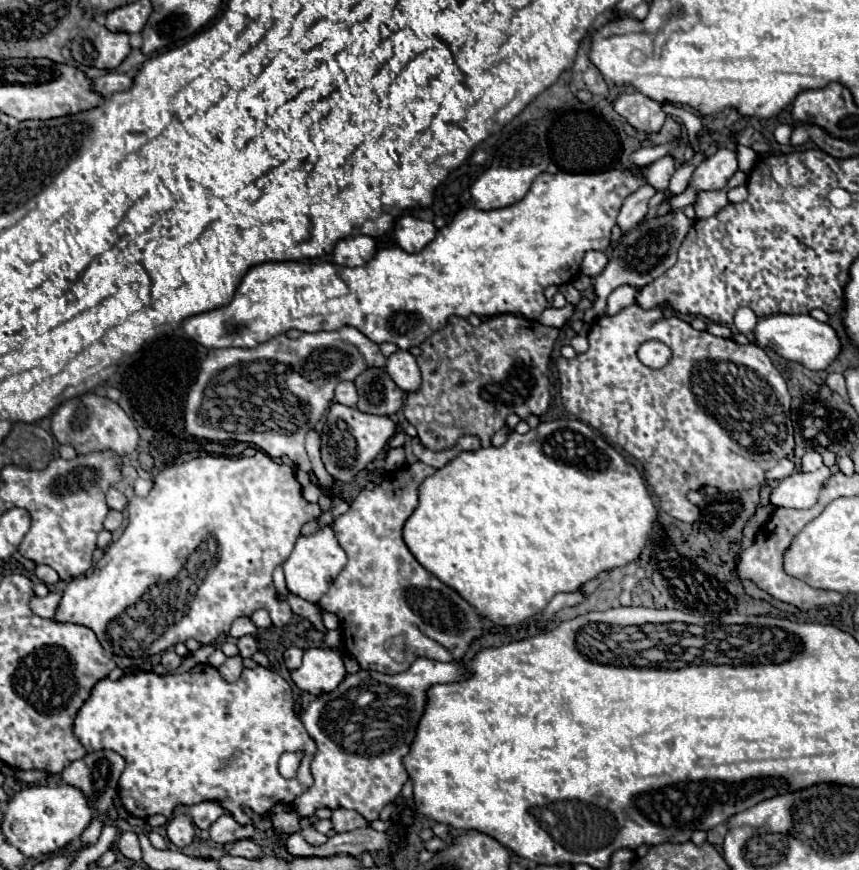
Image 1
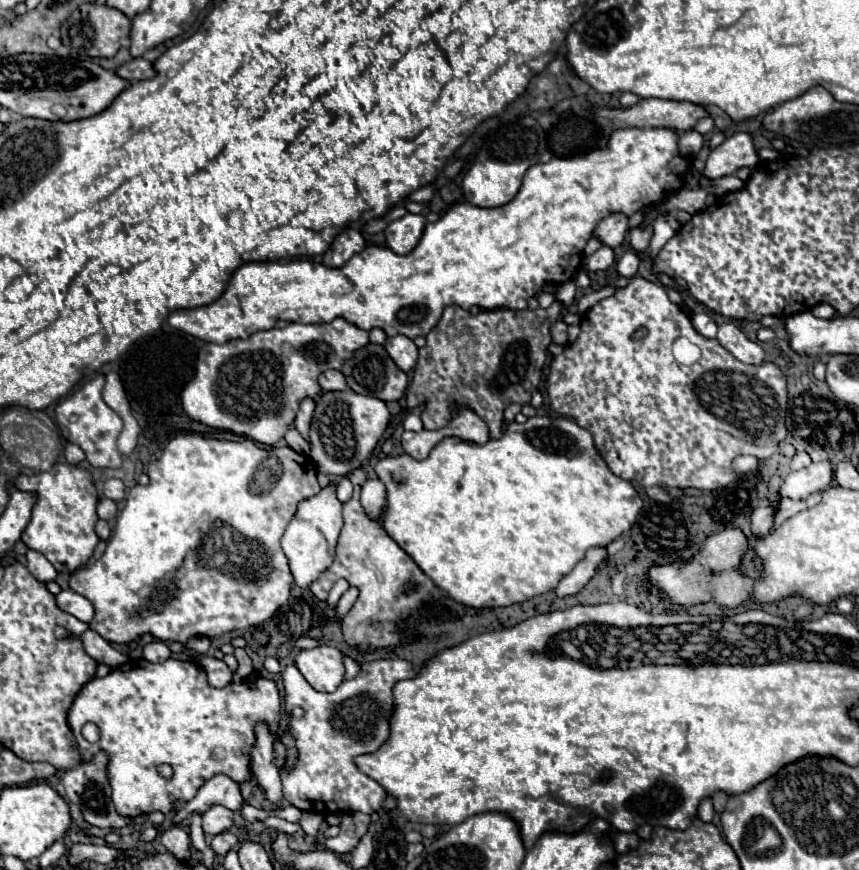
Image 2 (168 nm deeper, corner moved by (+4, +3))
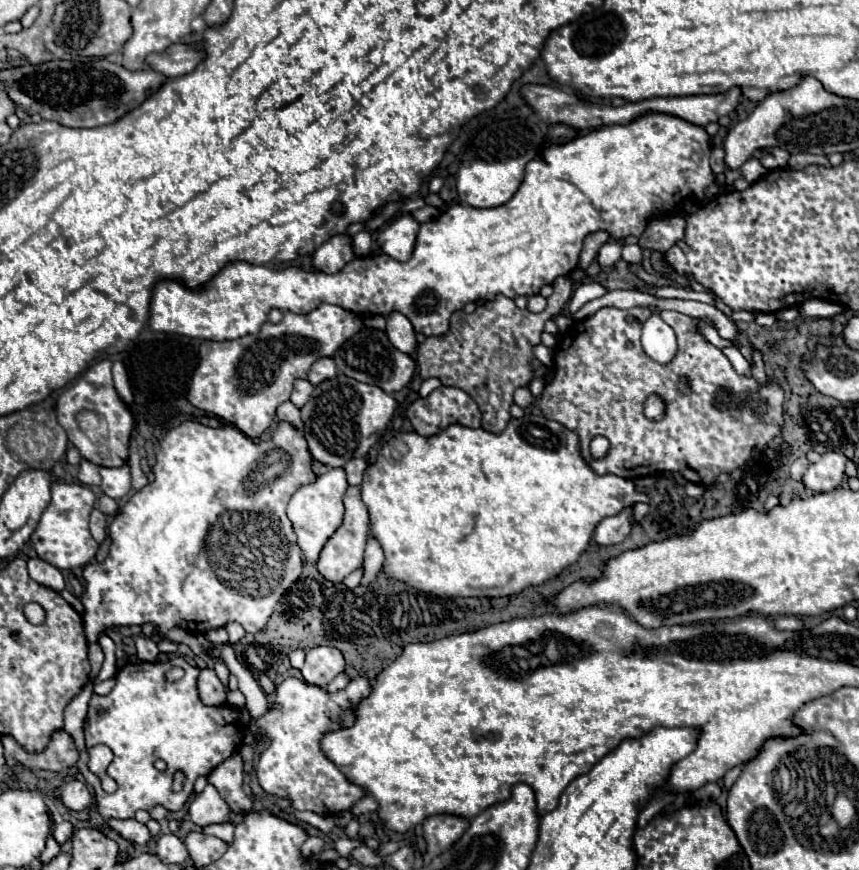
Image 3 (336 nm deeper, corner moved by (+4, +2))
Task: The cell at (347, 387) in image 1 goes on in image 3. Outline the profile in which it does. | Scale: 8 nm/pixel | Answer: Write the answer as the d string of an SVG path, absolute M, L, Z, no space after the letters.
M319 359L317 363L313 363L311 371L309 371L309 383L311 385L319 385L327 379L337 377L337 367L333 363L333 359Z

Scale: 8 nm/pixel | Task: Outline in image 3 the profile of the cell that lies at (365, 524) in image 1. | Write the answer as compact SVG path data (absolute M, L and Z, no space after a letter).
M349 487L343 497L343 503L345 503L343 523L333 533L329 543L323 547L319 561L317 561L319 573L331 583L341 583L341 579L345 575L349 575L351 571L355 571L363 565L363 549L366 546L367 533L369 533L369 511L361 499L361 487Z

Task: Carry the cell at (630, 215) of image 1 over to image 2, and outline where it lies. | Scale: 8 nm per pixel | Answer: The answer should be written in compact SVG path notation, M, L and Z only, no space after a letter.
M611 214L607 218L603 218L595 230L593 230L593 238L601 240L605 246L615 248L625 240L625 234L629 230L629 220L623 214Z

